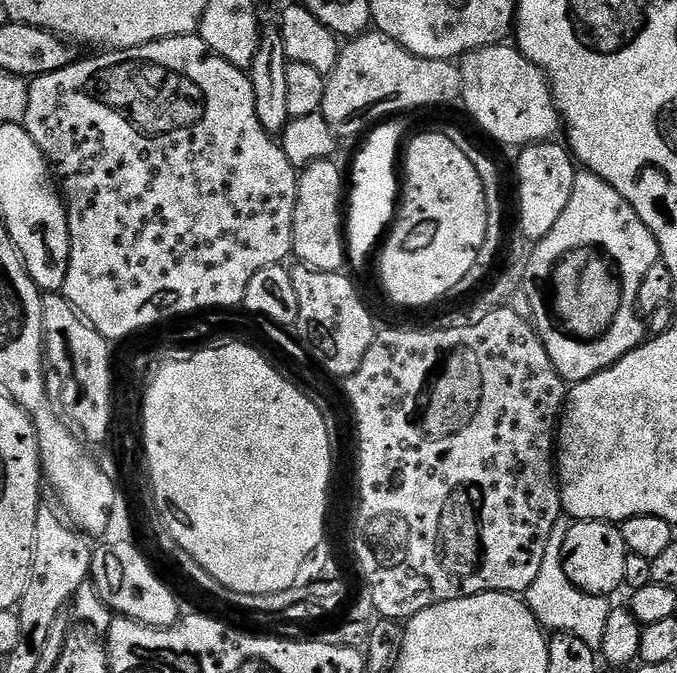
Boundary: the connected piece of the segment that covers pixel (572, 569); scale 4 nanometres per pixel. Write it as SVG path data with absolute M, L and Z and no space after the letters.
M577 520L569 523L567 532L562 536L562 570L566 570L566 578L578 586L586 594L611 597L612 592L622 588L626 574L626 558L629 550L626 542L622 542L622 534L615 523L606 520Z

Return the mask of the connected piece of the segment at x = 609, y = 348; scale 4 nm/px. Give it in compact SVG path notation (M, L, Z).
M587 170L576 173L574 190L562 218L554 222L554 230L535 241L525 270L523 288L529 296L536 335L546 346L556 373L566 382L579 382L606 370L626 354L633 352L646 339L646 324L638 311L636 299L642 278L661 259L654 234L638 218L634 206L602 178Z

